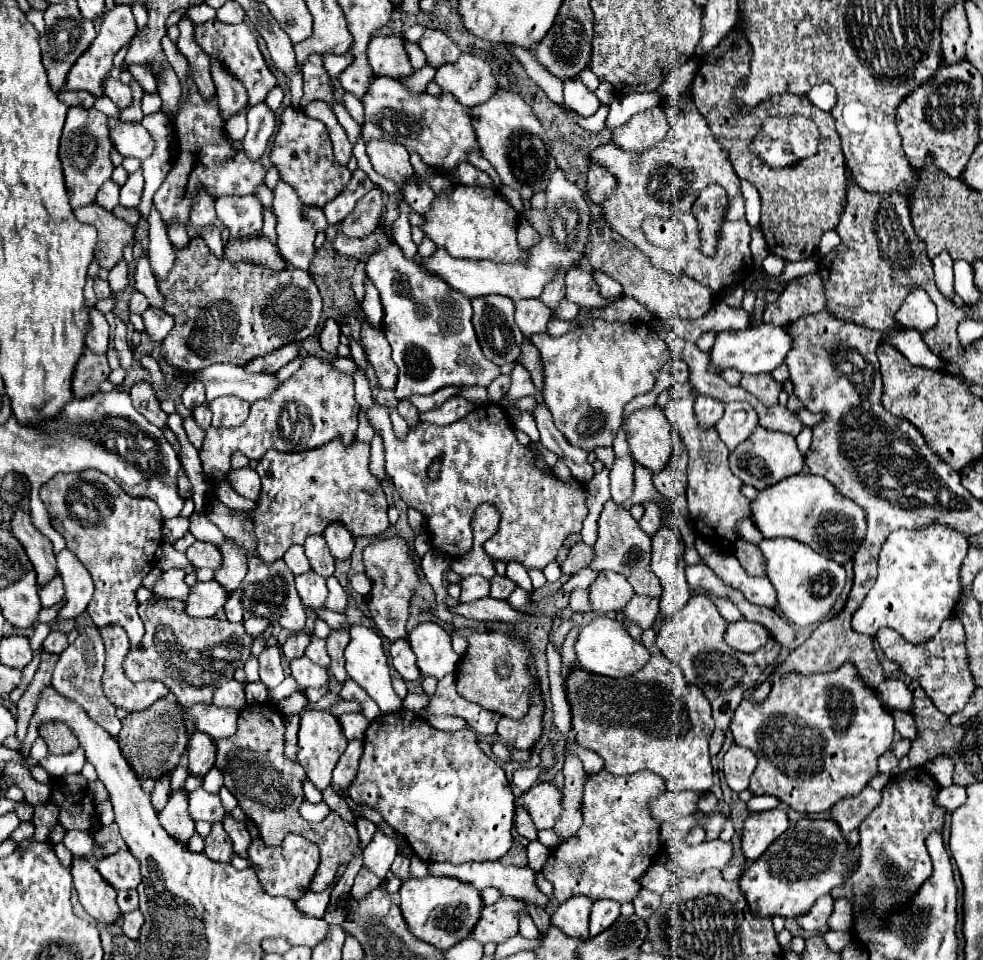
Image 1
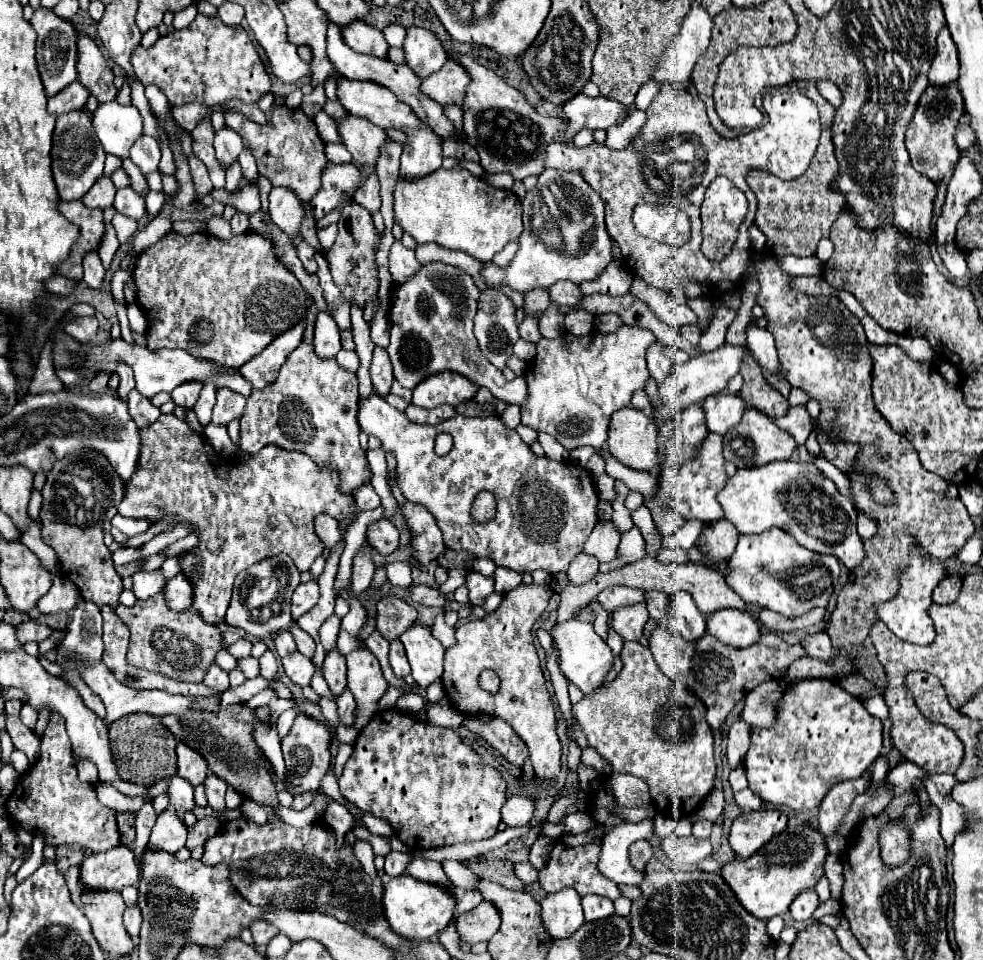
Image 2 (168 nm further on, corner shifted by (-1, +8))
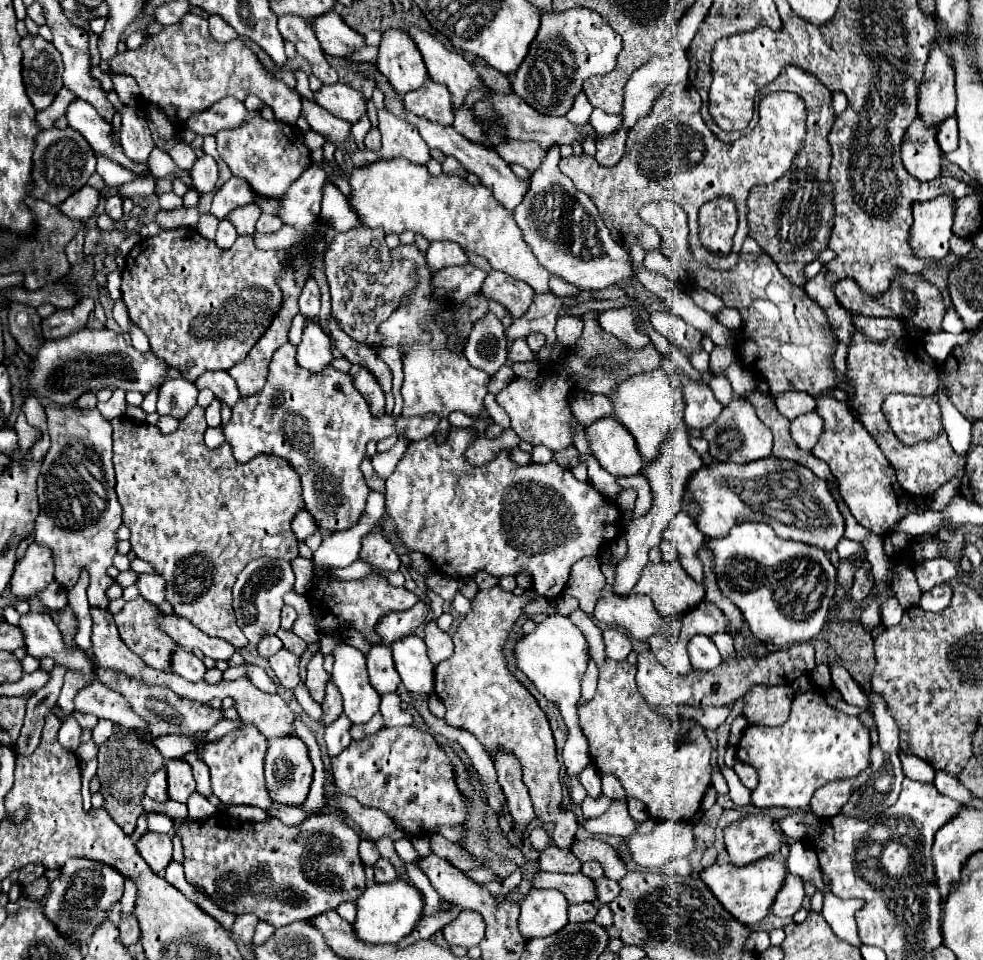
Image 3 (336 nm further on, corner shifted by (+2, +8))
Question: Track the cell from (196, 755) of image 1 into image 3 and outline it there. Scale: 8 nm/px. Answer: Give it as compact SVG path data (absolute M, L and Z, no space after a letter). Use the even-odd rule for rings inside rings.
M173 758L167 760L167 782L169 782L169 798L177 802L187 802L189 794L195 792L195 780L193 780L193 770L185 760Z

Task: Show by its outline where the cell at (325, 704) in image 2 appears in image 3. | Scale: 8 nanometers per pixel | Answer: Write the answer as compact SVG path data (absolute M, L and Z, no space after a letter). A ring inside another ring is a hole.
M317 652L307 664L307 678L305 678L305 686L315 702L323 702L327 680L329 680L329 674L323 668L323 654Z

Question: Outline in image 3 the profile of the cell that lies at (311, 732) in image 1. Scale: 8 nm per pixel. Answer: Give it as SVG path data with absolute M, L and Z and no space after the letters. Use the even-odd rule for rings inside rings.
M281 736L281 738L269 740L269 748L265 756L265 778L267 778L269 796L275 802L301 806L313 782L313 764L309 760L307 744L299 736Z

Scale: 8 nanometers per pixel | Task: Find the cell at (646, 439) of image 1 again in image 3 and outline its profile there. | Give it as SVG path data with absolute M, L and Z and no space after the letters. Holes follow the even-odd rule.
M601 418L585 428L585 436L589 446L599 460L599 464L613 476L633 476L641 472L643 460L637 452L637 444L621 422L609 418Z

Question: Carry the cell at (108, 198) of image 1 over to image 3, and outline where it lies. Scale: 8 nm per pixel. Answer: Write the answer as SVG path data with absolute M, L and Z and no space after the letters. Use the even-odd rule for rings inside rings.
M87 184L85 188L81 188L81 192L69 196L69 200L65 200L65 204L61 204L59 208L75 220L87 220L95 214L99 200L101 200L101 190Z

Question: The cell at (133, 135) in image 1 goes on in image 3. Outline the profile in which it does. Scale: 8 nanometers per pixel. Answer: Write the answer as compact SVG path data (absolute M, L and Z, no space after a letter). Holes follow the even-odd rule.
M77 98L69 106L67 122L71 128L75 128L77 132L81 132L85 136L85 140L91 144L91 148L97 154L101 154L109 160L115 160L117 164L121 164L129 170L137 170L137 172L147 170L147 164L135 164L123 154L121 144L113 140L113 122L107 122L105 118L101 118L97 114L97 110L91 104L87 104L85 100Z

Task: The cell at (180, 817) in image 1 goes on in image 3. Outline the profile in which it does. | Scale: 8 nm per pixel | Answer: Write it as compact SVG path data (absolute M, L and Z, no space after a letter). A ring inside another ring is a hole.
M157 832L143 834L137 848L139 848L139 854L143 856L143 860L149 864L149 868L155 874L163 876L163 870L171 862L171 854L173 854L171 836L169 834L157 834Z

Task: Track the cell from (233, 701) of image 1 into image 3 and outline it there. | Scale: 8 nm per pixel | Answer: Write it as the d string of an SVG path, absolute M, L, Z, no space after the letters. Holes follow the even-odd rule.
M185 648L175 650L171 670L175 674L183 676L185 680L191 680L191 682L201 682L205 678L205 672L207 672L203 660L199 660L197 656L193 656L193 652L189 652Z

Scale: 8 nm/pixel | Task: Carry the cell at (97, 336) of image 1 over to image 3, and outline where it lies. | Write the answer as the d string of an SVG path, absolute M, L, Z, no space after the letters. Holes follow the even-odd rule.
M91 298L79 300L73 308L57 310L55 314L51 314L49 318L43 320L43 336L45 338L63 338L63 336L73 334L79 328L85 328L91 310L93 310Z

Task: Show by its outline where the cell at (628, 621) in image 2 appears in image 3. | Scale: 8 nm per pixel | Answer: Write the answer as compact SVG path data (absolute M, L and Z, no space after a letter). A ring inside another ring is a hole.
M621 628L603 630L603 640L607 646L607 656L613 660L625 660L627 654L633 650L629 636L625 636L625 632L621 632Z

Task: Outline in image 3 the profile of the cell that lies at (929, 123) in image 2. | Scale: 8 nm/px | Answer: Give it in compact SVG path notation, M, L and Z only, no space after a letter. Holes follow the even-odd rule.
M917 116L907 128L901 144L901 160L911 176L929 182L941 174L943 152L937 148L937 128L929 128Z

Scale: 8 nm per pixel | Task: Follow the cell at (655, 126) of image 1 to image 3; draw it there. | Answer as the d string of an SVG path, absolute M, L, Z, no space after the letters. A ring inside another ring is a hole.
M615 130L611 134L601 136L601 140L597 142L597 154L595 160L603 166L613 166L621 160L623 152L625 152L625 138L627 138L627 130Z

